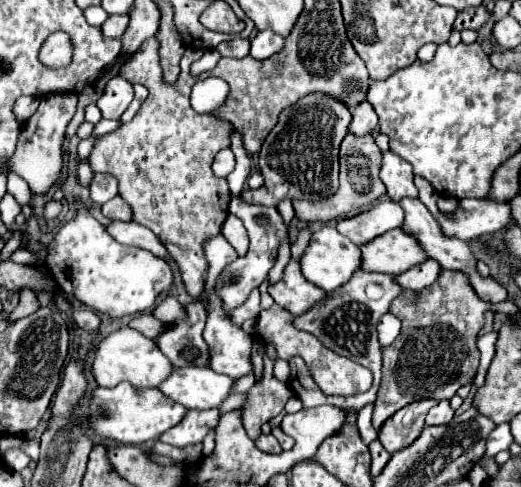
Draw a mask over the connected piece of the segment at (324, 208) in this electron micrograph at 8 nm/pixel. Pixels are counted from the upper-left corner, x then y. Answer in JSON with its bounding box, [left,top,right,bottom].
[293,133,385,221]

